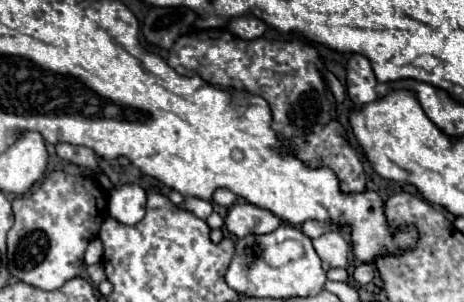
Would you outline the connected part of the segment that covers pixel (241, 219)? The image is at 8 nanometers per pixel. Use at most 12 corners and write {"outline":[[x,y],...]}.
{"outline":[[247,202],[233,204],[225,228],[237,238],[269,234],[281,218]]}

